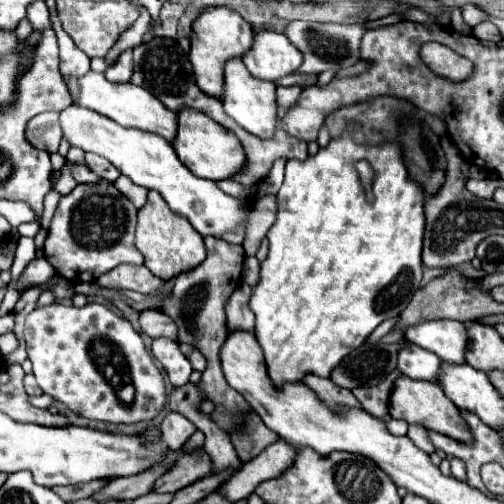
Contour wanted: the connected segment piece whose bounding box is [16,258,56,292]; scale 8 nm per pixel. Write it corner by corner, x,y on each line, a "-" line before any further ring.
34,258
26,268
24,272
20,274
18,282
16,282
16,288
22,292
22,290
28,290
32,286
38,286
38,284
46,284
52,276
56,274
56,270
50,266
50,262
46,258

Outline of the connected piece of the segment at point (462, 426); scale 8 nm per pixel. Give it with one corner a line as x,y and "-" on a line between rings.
400,376
398,384
394,384
394,392
390,394
390,416
406,420
408,424
420,424
428,430
440,432
440,434
444,434
456,442
468,444
468,446
472,442
472,430
468,428
460,408
452,404
452,400
444,394
442,386
436,382
410,380
406,376

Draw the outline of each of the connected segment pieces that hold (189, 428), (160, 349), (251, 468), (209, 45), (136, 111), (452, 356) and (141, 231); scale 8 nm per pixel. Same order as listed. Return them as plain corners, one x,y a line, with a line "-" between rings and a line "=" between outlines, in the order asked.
178,412
166,414
160,428
162,428
162,436
168,448
182,448
182,444
186,444
188,438
196,432
196,426
=
156,338
152,342
152,354
164,366
164,370
174,386
182,386
188,382
190,372
192,372
192,364
180,352
178,342
172,342
170,338
=
284,440
270,444
262,454
246,462
240,472
236,472
226,484
222,484
220,492
226,494
226,498
230,498
232,502
248,498
260,484
260,480
280,476
280,472
284,472
294,462
294,454
296,450
=
208,8
200,14
192,24
192,50
190,62
194,62
196,84
202,92
214,98
222,98
224,92
224,66
232,58
242,58
250,44
254,44
254,30
252,26
240,18
236,12
228,8
=
92,70
86,76
80,78
78,104
116,120
124,128
136,128
136,130
142,130
142,132
160,134
170,144
174,142
176,132
178,132
178,114
168,110
148,90
144,90
142,86
134,86
130,82
126,82
126,84
110,84
110,82
106,82
104,74
98,74
98,72
92,72
=
434,320
410,326
404,334
406,340
440,356
448,364
466,364
468,332
462,322
=
156,190
148,192
148,202
142,210
138,210
138,226
136,226
136,246
144,256
144,264
156,276
170,280
184,272
186,268
198,266
206,258
206,246
202,236
190,228
190,222
166,208
166,202

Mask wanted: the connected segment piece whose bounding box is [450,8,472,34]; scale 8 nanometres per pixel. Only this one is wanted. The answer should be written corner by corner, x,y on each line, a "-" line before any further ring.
455,8
451,13
451,25
454,30
457,32
460,32
461,34
471,34
472,29
466,25
462,18
461,10
458,8

